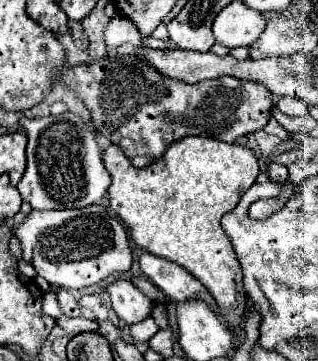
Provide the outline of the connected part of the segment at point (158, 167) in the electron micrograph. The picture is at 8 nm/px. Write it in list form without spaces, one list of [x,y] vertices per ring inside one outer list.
[[[182,137],[180,141],[174,141],[160,159],[156,159],[152,165],[142,169],[134,167],[122,153],[120,145],[116,147],[116,143],[104,149],[102,159],[104,159],[104,167],[112,175],[112,185],[108,189],[110,209],[128,225],[132,241],[138,247],[146,249],[148,253],[164,257],[188,269],[206,289],[210,289],[212,297],[218,303],[218,311],[226,319],[228,327],[236,329],[242,321],[246,295],[242,289],[240,263],[236,259],[228,235],[220,227],[220,219],[224,213],[230,211],[230,207],[234,207],[240,201],[240,195],[248,191],[248,187],[256,181],[260,173],[254,151],[238,143],[228,145],[212,137]]]

